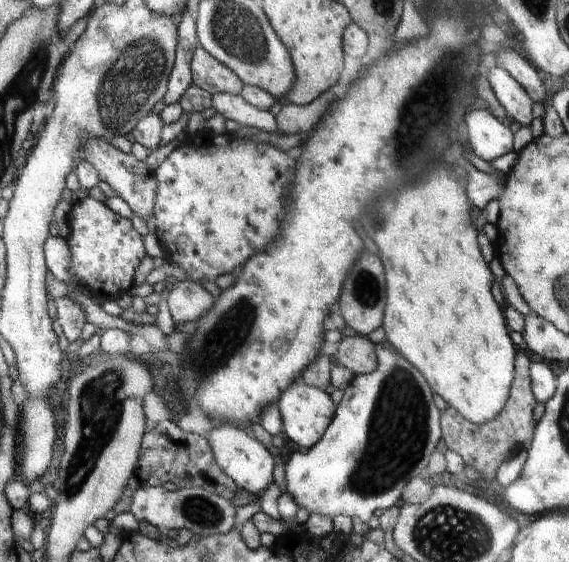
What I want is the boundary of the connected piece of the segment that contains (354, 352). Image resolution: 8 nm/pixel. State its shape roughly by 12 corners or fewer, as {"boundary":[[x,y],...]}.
{"boundary":[[343,336],[337,363],[354,374],[377,370],[367,338]]}

